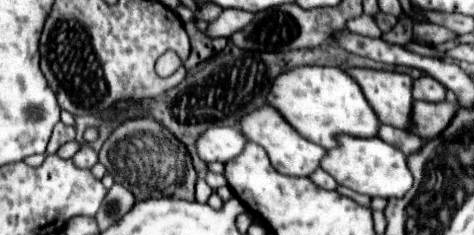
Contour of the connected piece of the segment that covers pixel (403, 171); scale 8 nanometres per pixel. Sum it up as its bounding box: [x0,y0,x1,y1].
[320,136,412,198]

